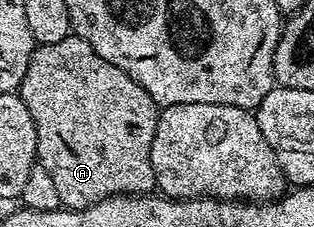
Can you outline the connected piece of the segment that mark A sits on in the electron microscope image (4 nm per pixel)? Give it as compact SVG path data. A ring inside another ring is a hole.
M71 34L60 42L37 45L22 79L20 95L36 126L37 163L48 170L48 175L52 177L63 209L81 210L113 196L150 194L155 191L150 155L159 105L131 76L124 74L120 66L112 66L112 62L100 58L100 54L96 54L88 42Z

